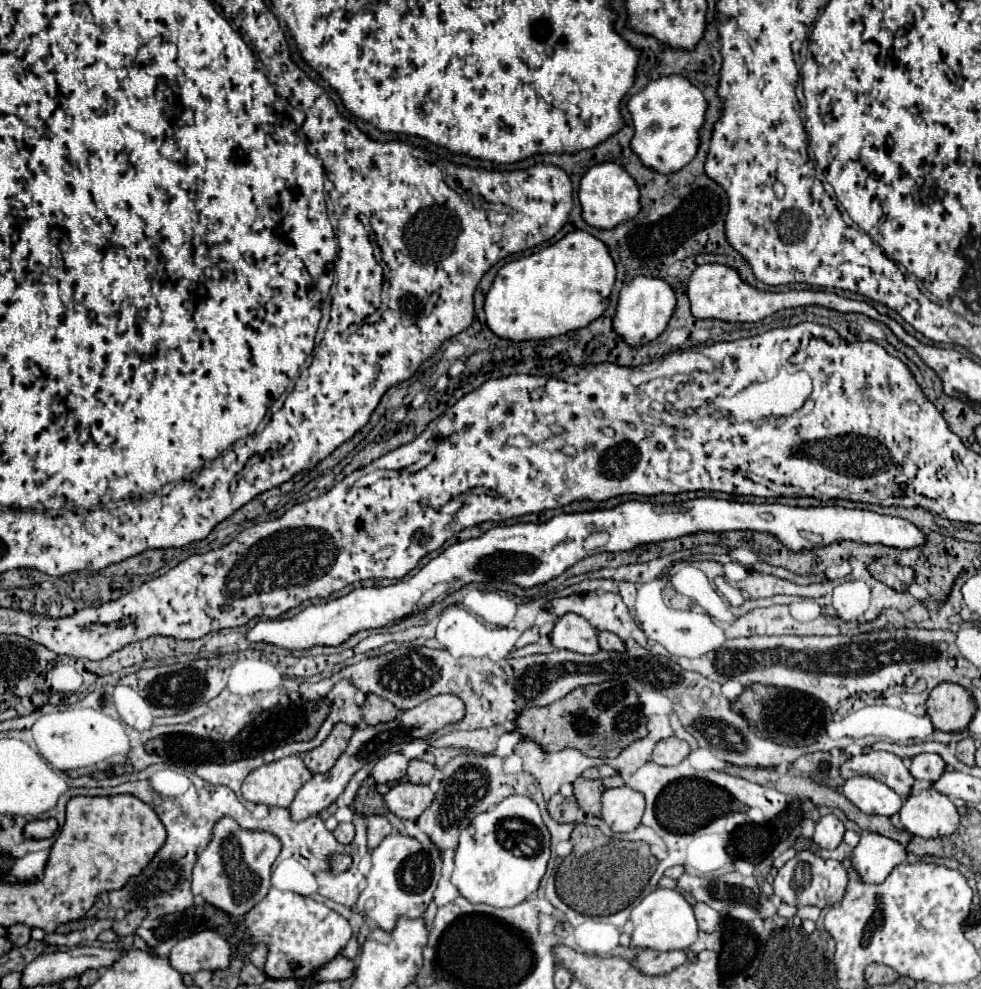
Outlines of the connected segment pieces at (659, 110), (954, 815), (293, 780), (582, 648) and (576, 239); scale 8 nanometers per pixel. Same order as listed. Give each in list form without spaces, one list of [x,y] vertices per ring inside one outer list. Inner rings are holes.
[[[672,74],[652,80],[644,90],[628,100],[628,110],[636,130],[632,138],[632,150],[640,156],[644,166],[662,174],[672,174],[684,168],[696,156],[708,102],[702,90],[686,76]]]
[[[934,788],[922,790],[918,796],[908,796],[900,808],[904,828],[922,838],[942,838],[958,830],[960,818],[952,800]]]
[[[288,756],[250,772],[242,784],[242,796],[254,804],[288,808],[296,792],[312,778],[300,756]]]
[[[578,614],[562,616],[556,622],[556,626],[550,634],[550,640],[556,648],[564,648],[564,650],[580,652],[580,654],[600,652],[598,632],[588,624],[588,620],[584,620]]]
[[[584,230],[566,234],[556,244],[502,266],[486,294],[488,328],[508,340],[544,340],[594,322],[608,308],[616,282],[616,264],[604,242]]]

